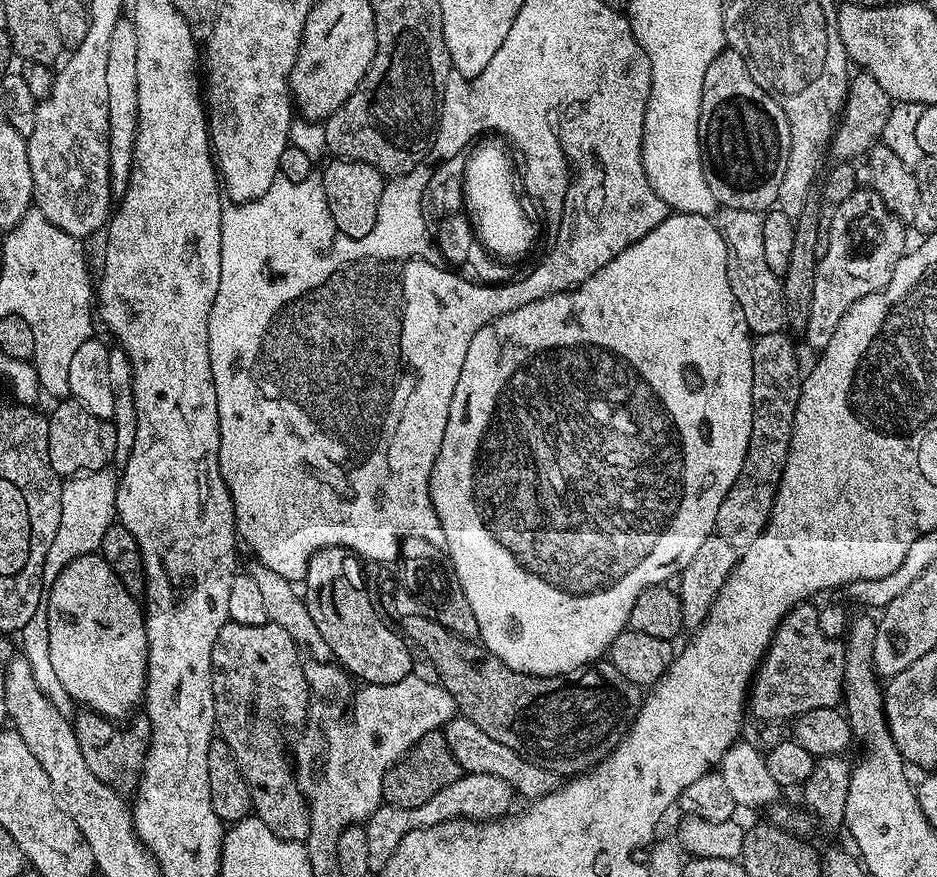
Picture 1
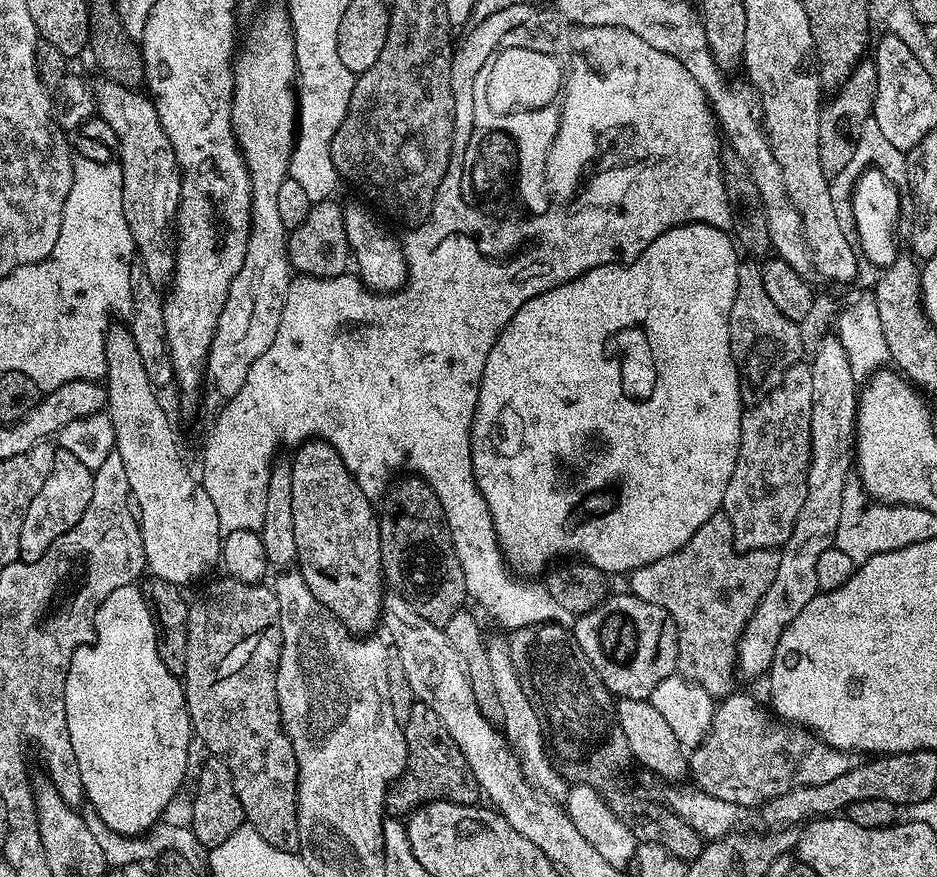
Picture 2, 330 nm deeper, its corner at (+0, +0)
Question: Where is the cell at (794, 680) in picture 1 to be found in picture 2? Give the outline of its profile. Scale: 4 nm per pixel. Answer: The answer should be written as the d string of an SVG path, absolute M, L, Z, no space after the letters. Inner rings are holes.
M721 510L713 514L706 522L702 522L702 526L698 526L694 538L690 538L690 542L686 542L686 546L682 546L674 554L670 554L666 558L658 558L658 562L650 562L646 566L635 568L627 577L627 591L631 595L642 598L646 602L654 602L658 606L662 606L662 610L666 610L670 614L670 618L674 618L676 629L678 630L678 658L676 659L676 667L679 675L694 681L698 686L702 686L702 690L706 690L714 698L723 698L732 695L734 691L732 672L734 676L734 669L736 668L736 645L740 639L740 633L746 630L746 626L750 622L750 618L754 614L758 602L762 602L762 598L766 594L766 590L770 590L770 582L774 582L774 574L778 574L779 561L780 554L775 548L750 548L747 550L737 548L736 541L732 539L730 518Z

